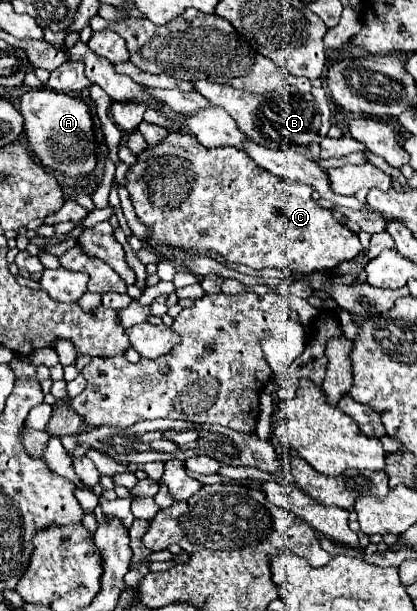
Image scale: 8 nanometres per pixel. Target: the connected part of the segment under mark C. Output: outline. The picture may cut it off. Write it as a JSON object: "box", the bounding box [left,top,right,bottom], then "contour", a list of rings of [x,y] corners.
{"box":[128,133,360,273],"contour":[[[170,133],[160,145],[156,147],[148,147],[140,157],[138,163],[130,169],[128,173],[128,193],[134,205],[134,211],[138,215],[138,219],[150,229],[152,237],[146,241],[152,247],[196,247],[196,249],[212,249],[218,251],[226,261],[232,263],[242,263],[254,269],[264,269],[264,267],[278,267],[284,273],[314,273],[314,271],[326,271],[326,269],[334,269],[338,267],[342,261],[350,261],[354,259],[360,251],[360,239],[356,233],[352,233],[348,227],[344,227],[342,223],[338,223],[332,217],[330,209],[324,209],[318,205],[316,199],[312,199],[312,187],[280,177],[280,175],[272,175],[270,171],[258,167],[252,159],[246,157],[246,153],[242,149],[236,147],[216,147],[216,149],[206,149],[198,143],[198,139],[194,139],[194,135],[182,135],[182,133]]]}

